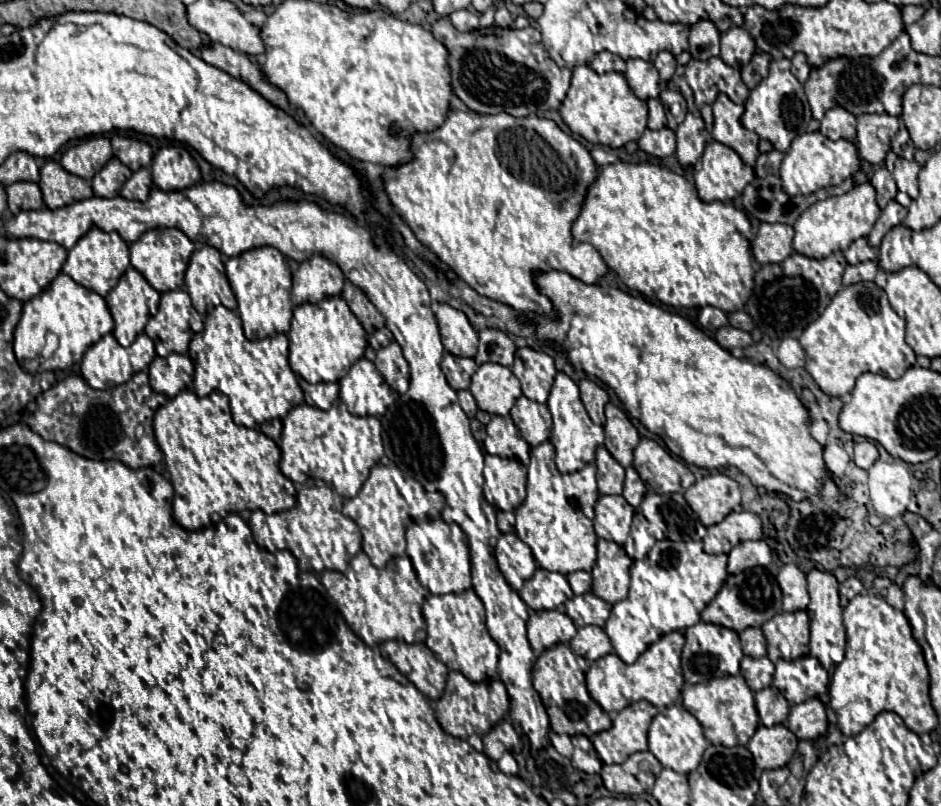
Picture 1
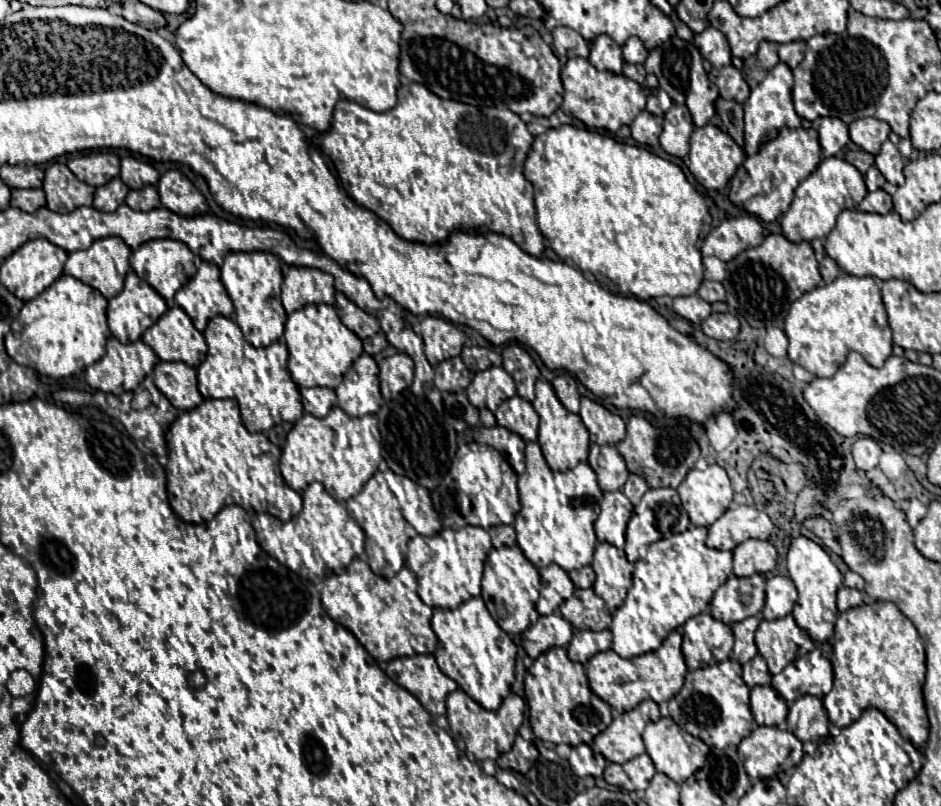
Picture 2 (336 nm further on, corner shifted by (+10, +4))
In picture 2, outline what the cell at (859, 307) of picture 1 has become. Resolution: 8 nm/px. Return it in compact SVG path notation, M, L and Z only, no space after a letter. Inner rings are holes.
M842 274L834 282L802 294L802 298L790 306L784 332L790 340L788 358L818 378L832 376L840 364L844 364L848 352L862 354L874 368L882 368L886 358L892 356L892 330L880 288L870 276L858 278Z

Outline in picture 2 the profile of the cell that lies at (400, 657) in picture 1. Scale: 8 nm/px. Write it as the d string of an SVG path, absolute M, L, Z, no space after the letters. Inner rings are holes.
M432 654L394 658L386 664L386 674L412 692L434 718L446 712L446 696L458 688L458 684L438 668Z

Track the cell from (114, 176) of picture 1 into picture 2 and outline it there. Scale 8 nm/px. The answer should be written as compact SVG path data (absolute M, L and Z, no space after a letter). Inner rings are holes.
M116 176L108 184L98 186L94 192L94 208L102 212L114 212L120 204L124 204L124 198L128 194L128 186Z

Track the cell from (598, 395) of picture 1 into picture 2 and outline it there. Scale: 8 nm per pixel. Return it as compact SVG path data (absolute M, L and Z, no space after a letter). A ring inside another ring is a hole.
M560 374L552 380L552 386L556 390L556 396L560 398L560 402L574 414L580 412L580 392L578 392L578 384L570 374Z

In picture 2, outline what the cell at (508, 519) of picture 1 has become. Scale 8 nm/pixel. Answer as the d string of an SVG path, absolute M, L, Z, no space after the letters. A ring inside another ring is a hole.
M500 524L500 526L492 526L488 530L490 538L492 538L492 544L494 548L500 548L500 546L514 546L516 544L516 532L512 526L506 526L506 524Z

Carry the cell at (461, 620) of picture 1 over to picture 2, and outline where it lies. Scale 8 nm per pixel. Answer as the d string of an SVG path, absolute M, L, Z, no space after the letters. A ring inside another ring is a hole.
M480 596L462 602L458 608L434 608L432 630L438 638L434 658L440 670L450 676L472 700L486 710L496 710L514 682L516 646L508 634L492 620Z

